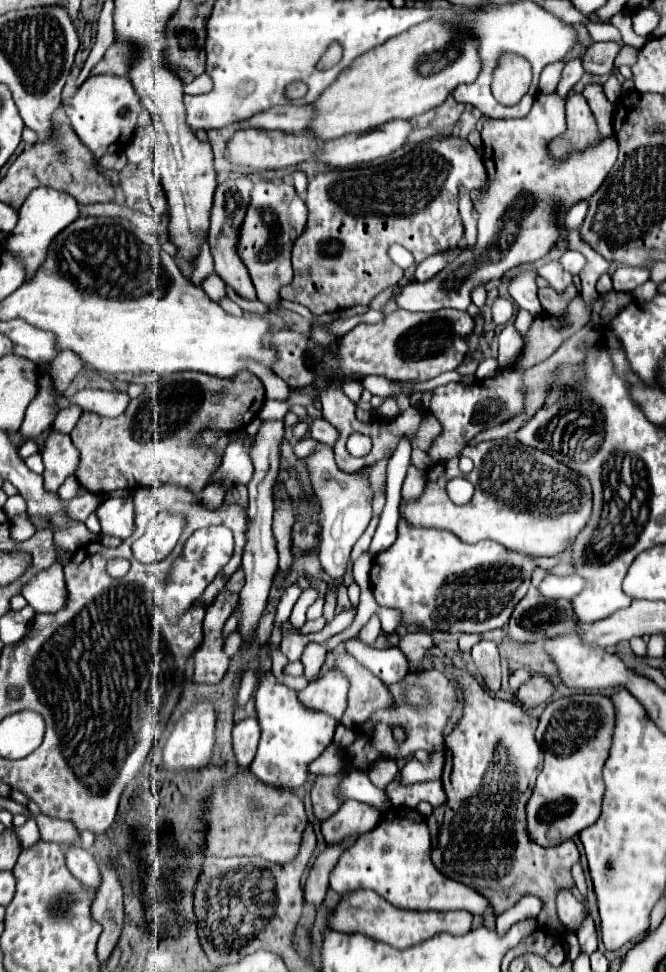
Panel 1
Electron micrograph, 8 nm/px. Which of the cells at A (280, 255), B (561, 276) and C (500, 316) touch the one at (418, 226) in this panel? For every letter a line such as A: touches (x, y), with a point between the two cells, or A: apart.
A: touches (292, 248)
B: apart
C: apart

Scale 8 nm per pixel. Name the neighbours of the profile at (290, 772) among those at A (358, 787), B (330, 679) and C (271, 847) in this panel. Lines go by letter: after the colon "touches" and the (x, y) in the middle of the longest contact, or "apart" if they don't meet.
A: apart
B: touches (314, 710)
C: touches (260, 780)

